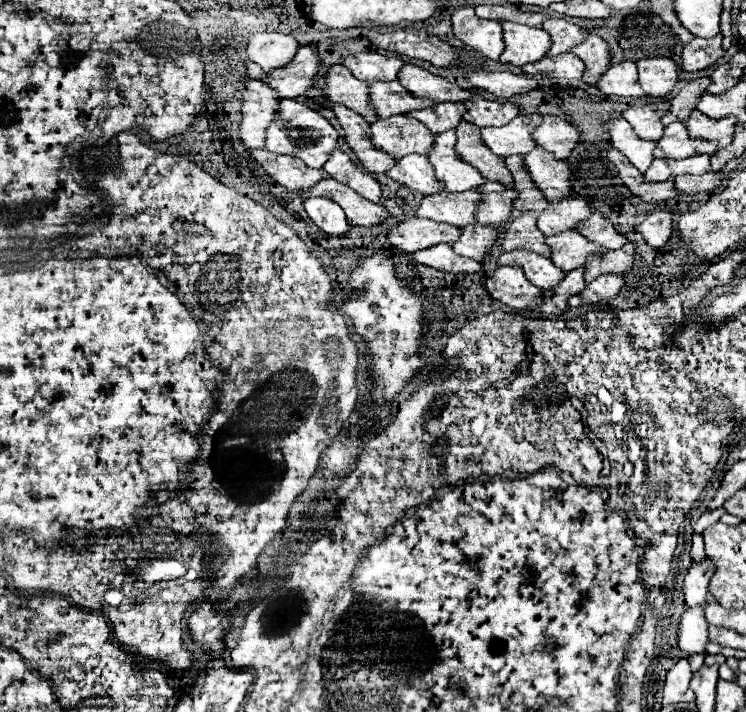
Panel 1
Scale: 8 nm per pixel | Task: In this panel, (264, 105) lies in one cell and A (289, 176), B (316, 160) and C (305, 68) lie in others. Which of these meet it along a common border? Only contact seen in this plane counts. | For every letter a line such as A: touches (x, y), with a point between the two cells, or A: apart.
A: touches (254, 147)
B: touches (270, 123)
C: touches (266, 84)

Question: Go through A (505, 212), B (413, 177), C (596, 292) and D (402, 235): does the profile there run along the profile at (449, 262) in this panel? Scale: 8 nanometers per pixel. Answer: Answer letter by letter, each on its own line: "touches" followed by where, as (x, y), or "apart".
A: apart
B: apart
C: apart
D: touches (428, 247)

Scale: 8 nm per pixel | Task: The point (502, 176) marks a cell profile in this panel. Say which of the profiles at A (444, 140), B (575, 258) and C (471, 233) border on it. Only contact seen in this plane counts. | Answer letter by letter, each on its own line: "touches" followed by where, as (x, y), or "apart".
A: touches (463, 160)
B: apart
C: apart

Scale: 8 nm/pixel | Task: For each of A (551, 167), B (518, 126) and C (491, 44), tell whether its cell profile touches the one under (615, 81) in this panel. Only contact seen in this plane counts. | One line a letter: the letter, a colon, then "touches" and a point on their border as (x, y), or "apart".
A: apart
B: apart
C: apart

